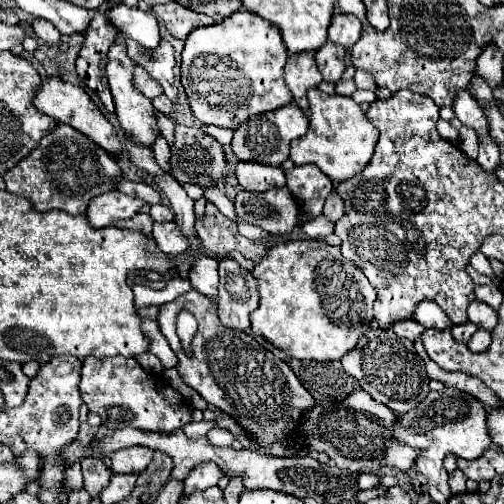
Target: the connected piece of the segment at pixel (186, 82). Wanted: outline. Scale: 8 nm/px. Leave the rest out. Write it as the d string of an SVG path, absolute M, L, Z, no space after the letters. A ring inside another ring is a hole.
M240 8L230 18L224 18L220 24L202 26L188 34L186 46L182 50L182 88L188 96L192 114L212 126L220 128L238 128L248 116L264 114L288 106L292 102L286 84L282 82L282 68L286 64L288 50L278 34L278 26L250 14Z

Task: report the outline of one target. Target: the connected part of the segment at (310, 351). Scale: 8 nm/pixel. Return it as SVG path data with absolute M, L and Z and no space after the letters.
M288 240L274 244L266 258L254 266L252 274L258 280L260 294L260 306L250 314L252 330L292 358L318 362L340 360L356 346L358 338L372 322L372 308L378 298L376 290L362 270L342 256L338 246L330 246L324 240Z

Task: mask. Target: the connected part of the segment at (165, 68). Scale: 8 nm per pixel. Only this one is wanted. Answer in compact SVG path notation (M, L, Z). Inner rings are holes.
M126 38L126 52L136 66L142 66L154 80L160 82L164 94L176 102L178 90L174 88L174 48L168 40L162 40L154 50L138 46L138 42Z

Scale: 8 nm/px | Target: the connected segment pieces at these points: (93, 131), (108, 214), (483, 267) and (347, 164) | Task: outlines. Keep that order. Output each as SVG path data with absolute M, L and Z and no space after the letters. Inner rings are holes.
M48 76L34 90L34 100L32 102L34 102L36 110L42 110L42 114L48 114L50 118L54 118L54 120L58 120L62 124L74 126L78 132L86 134L90 140L94 140L104 150L110 150L112 154L120 154L122 148L120 148L120 140L118 140L116 132L114 132L114 126L104 118L104 114L96 108L92 98L80 86L74 86L70 82L64 82L64 80L58 80L54 76Z
M112 190L92 200L86 210L86 216L92 228L106 228L106 226L112 226L116 220L132 218L142 204L144 204L142 200L136 200L132 196L126 196L124 192Z
M478 252L478 254L474 254L474 256L470 258L470 266L472 266L476 272L480 272L480 274L486 274L486 276L490 276L494 282L498 282L498 278L494 276L494 272L492 272L492 268L490 268L490 262L488 262L488 258L486 258L482 252Z
M318 88L308 90L310 128L290 146L290 158L296 164L316 164L334 182L342 182L362 172L374 154L378 130L370 124L364 110L348 96L324 94Z

